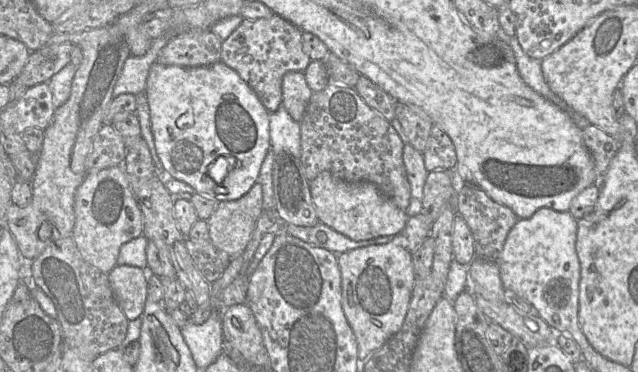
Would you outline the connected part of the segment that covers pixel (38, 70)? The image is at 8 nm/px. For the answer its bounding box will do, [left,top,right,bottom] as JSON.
[17,43,74,88]

